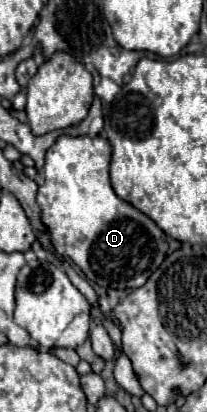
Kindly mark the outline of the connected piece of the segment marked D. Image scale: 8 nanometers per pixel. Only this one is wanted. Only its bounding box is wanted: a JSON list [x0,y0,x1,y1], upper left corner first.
[37,135,167,289]

